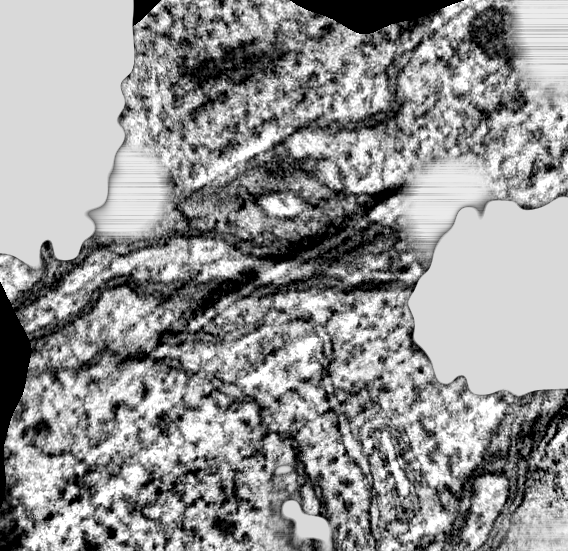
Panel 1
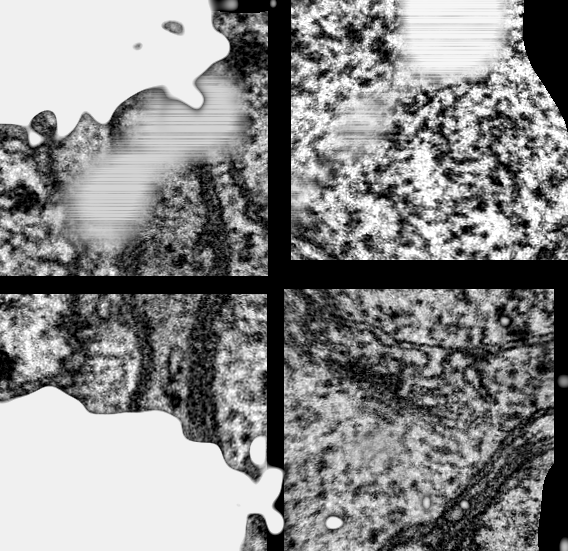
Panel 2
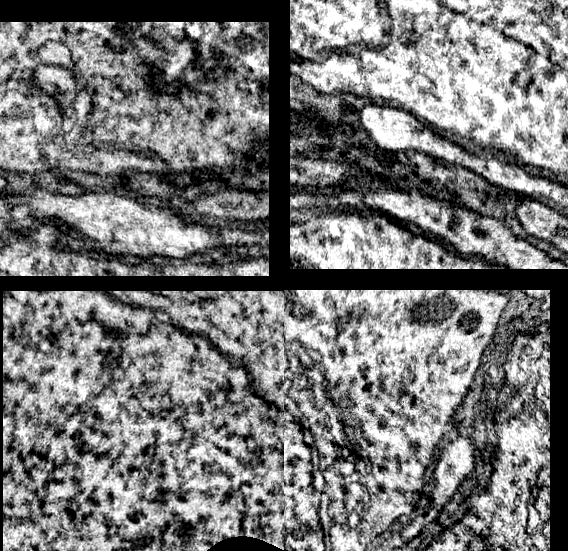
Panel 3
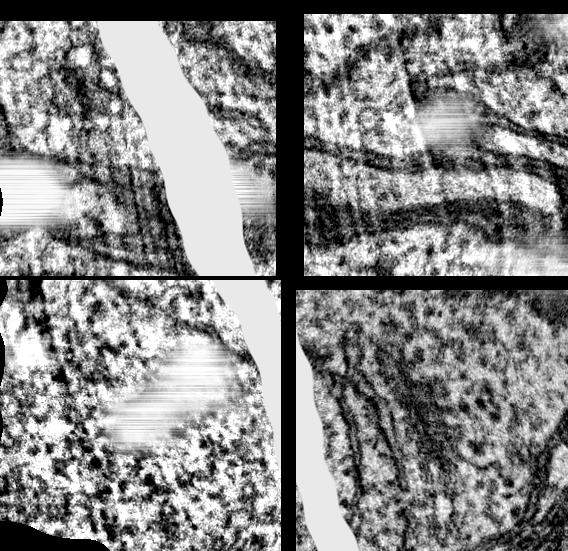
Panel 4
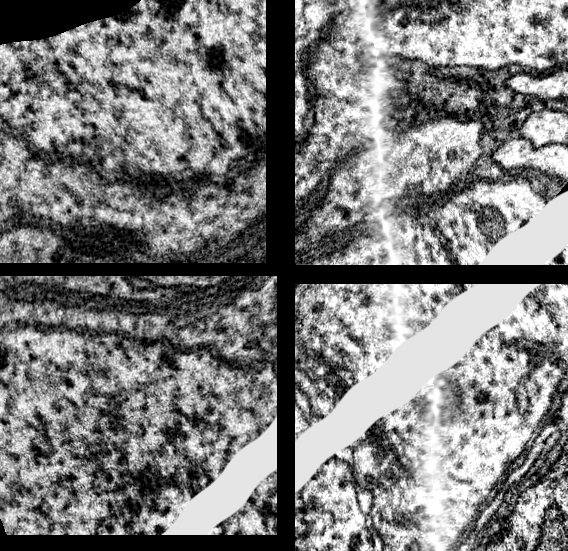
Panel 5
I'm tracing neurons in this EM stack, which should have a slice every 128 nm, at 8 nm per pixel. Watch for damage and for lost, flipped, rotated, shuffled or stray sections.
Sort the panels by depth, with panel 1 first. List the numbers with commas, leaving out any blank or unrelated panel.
1, 3, 4, 2, 5

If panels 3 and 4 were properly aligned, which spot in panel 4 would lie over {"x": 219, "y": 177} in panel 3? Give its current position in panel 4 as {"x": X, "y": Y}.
{"x": 326, "y": 140}

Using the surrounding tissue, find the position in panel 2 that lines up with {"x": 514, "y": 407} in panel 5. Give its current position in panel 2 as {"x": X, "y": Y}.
{"x": 402, "y": 512}

